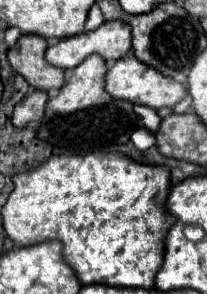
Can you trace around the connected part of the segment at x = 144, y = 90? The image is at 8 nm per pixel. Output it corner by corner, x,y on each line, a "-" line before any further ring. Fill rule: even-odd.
130,55
130,57
122,57
110,65
110,69
106,73
106,93
120,101
130,101
134,105
162,109
162,107
174,107
178,101
182,101
186,97
186,87
170,77
164,77
162,73
156,73
156,69
136,61
136,57

